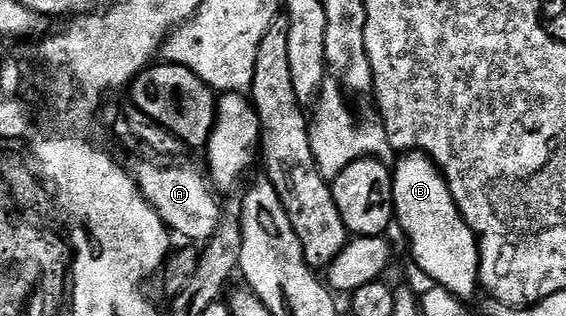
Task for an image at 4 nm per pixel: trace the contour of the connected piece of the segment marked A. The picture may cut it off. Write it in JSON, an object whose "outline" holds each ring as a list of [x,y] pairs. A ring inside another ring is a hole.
{"outline":[[[151,158],[146,159],[133,168],[135,183],[138,184],[144,198],[152,204],[157,214],[167,223],[168,229],[176,237],[184,236],[187,239],[184,241],[187,242],[210,241],[219,229],[221,211],[219,212],[219,204],[215,201],[216,193],[205,179],[204,173],[194,172],[191,168],[162,168],[159,165],[162,163]]]}

